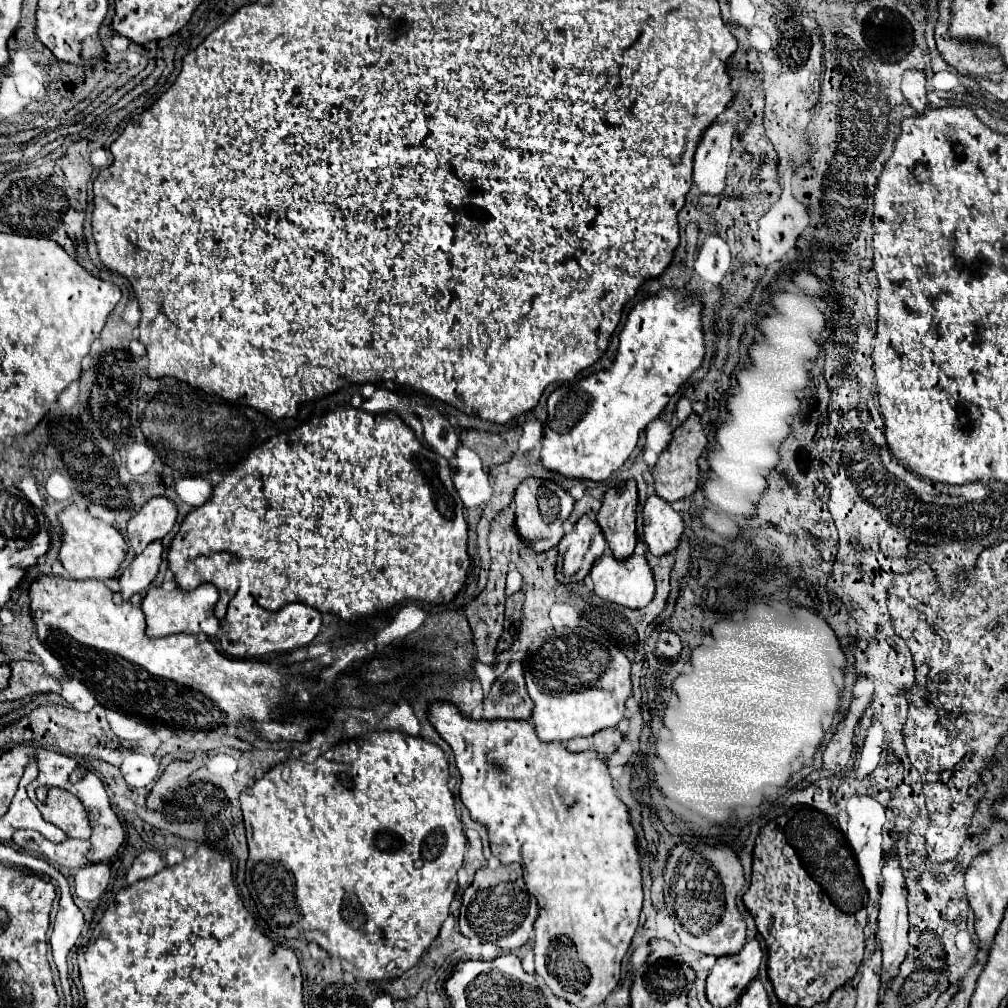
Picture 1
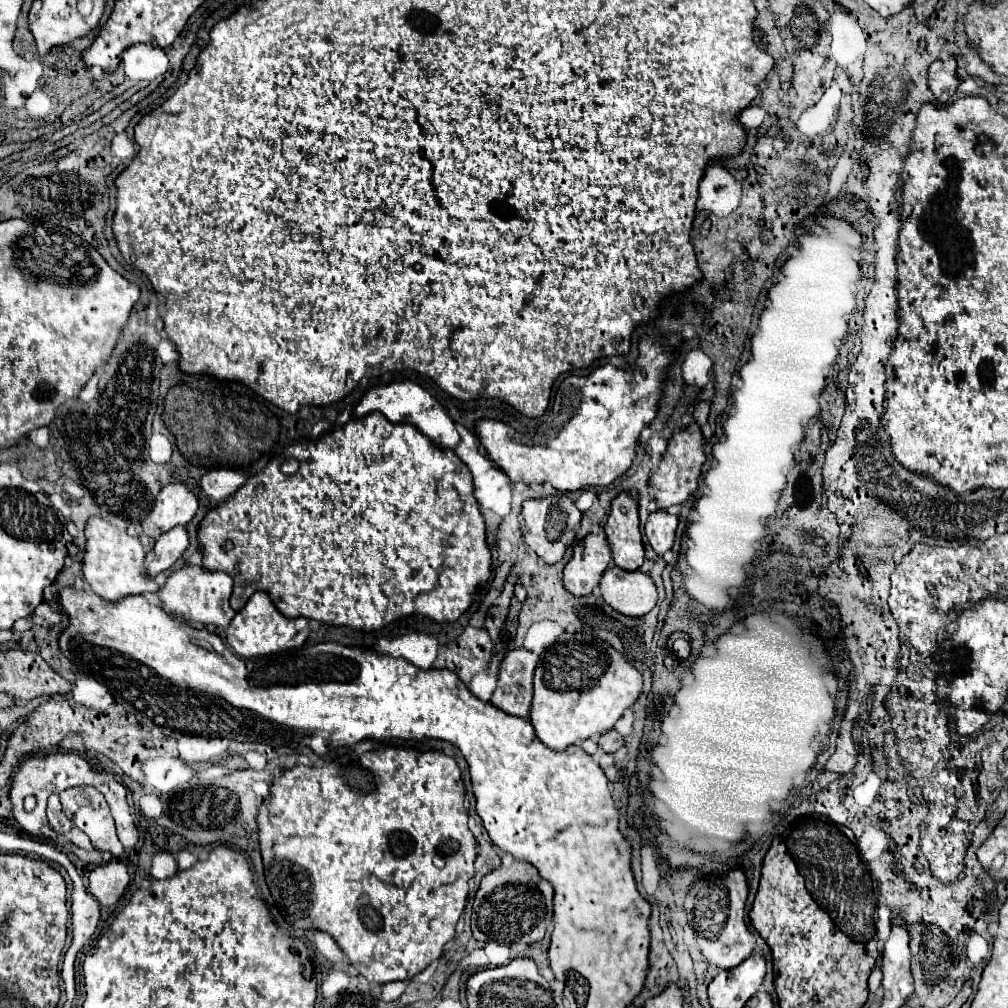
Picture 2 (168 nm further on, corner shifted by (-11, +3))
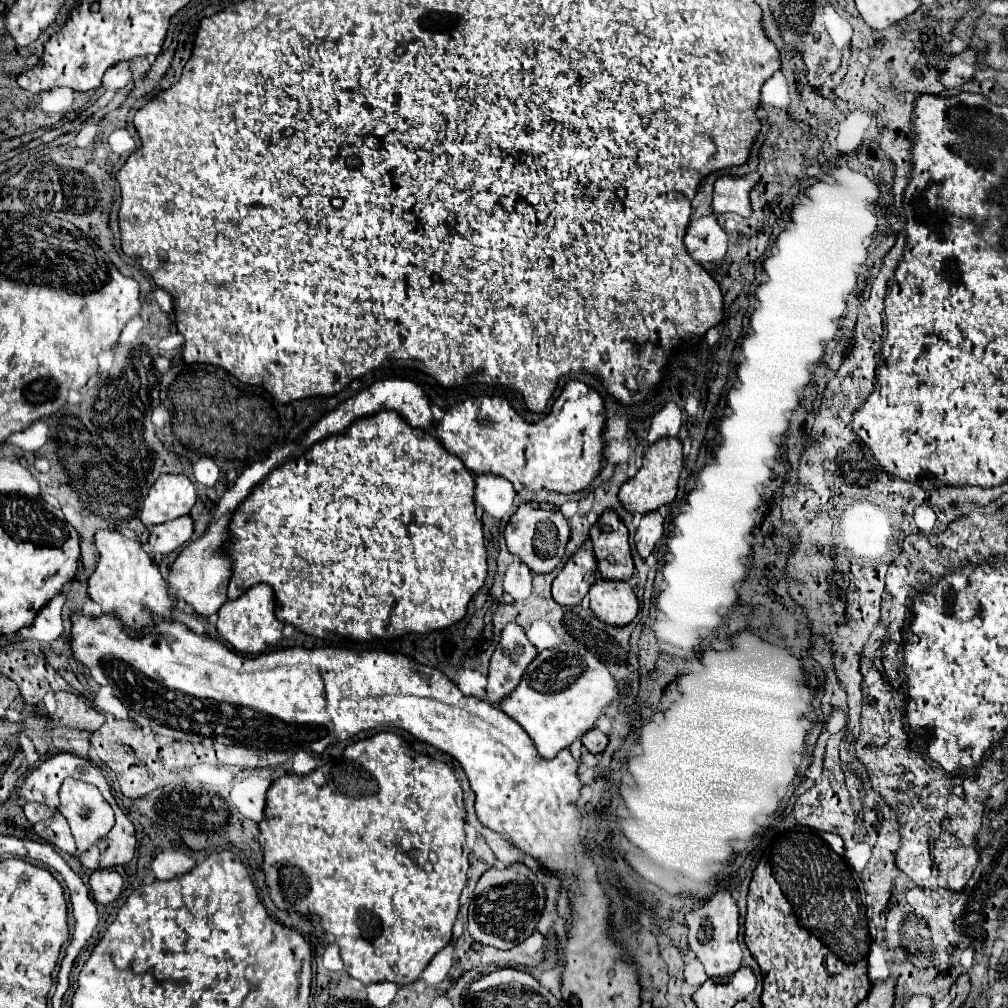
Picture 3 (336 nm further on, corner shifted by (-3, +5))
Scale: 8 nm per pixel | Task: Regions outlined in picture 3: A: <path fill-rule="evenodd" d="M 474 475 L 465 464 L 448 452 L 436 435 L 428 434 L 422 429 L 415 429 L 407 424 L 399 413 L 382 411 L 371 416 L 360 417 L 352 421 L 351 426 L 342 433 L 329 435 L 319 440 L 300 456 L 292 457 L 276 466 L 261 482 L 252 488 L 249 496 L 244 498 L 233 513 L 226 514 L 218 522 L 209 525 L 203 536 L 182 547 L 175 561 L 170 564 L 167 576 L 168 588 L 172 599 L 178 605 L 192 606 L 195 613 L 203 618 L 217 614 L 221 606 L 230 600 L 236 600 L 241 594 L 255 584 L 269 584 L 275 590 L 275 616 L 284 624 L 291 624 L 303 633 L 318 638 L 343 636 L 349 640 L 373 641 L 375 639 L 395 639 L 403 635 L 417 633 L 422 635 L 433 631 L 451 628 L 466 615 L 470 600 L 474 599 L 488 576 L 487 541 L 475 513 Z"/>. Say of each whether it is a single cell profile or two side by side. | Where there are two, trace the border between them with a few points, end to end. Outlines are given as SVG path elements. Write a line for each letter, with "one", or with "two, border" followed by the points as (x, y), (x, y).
A: two, border (231, 513), (227, 524), (229, 537), (222, 549), (231, 561), (226, 592), (228, 600)

